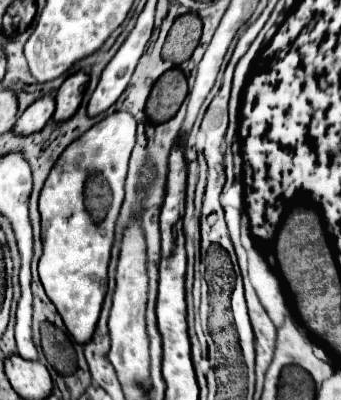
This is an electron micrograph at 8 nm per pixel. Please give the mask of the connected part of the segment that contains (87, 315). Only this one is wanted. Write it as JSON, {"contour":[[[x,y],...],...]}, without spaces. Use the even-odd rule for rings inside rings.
{"contour":[[[115,112],[89,128],[81,138],[63,150],[55,162],[39,198],[41,212],[41,234],[43,234],[43,256],[39,260],[41,284],[57,306],[71,336],[85,344],[93,336],[99,320],[101,304],[107,292],[107,264],[113,244],[115,220],[123,202],[123,186],[127,176],[127,162],[135,146],[137,118],[129,112]],[[91,172],[101,172],[113,192],[109,214],[103,222],[95,224],[85,208],[83,186]]]}

